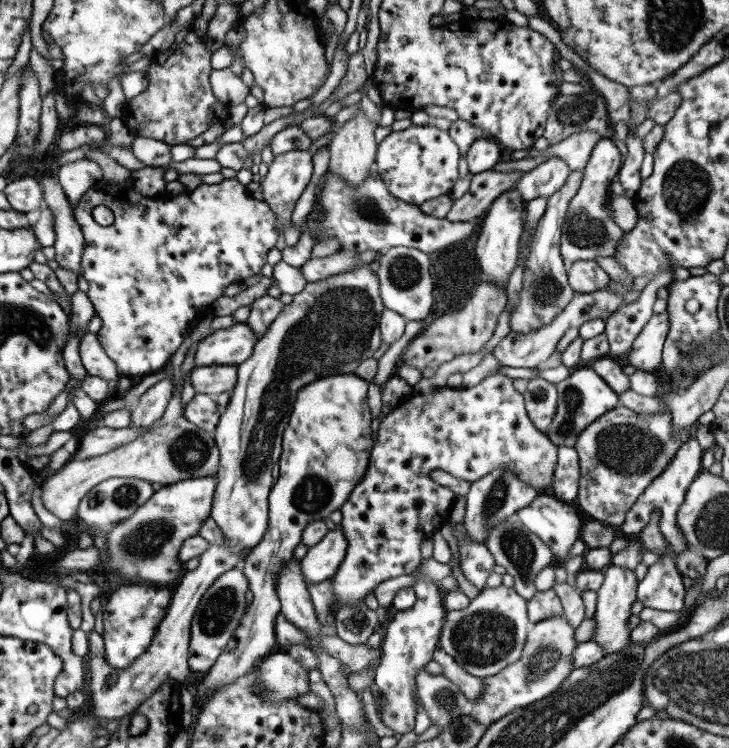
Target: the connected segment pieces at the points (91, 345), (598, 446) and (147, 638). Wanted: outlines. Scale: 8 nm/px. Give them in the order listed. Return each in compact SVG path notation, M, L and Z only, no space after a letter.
M86 332L79 341L79 356L86 374L103 380L117 380L121 374L115 363L104 353L95 334Z
M616 406L596 418L580 431L572 446L578 456L579 480L577 484L577 504L585 517L619 528L631 505L647 485L665 470L677 449L688 439L689 431L683 429L676 435L672 431L672 418L669 413L636 413L627 407Z
M152 584L119 585L109 598L104 599L102 612L105 662L110 667L124 669L146 651L155 636L159 622L164 618L171 598L172 587Z

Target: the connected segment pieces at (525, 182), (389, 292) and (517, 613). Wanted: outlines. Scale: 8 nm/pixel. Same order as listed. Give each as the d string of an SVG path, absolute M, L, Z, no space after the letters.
M549 158L529 171L525 171L513 188L519 191L524 202L537 196L550 197L557 192L570 173L568 166L559 158Z
M393 246L381 253L376 275L379 281L379 298L384 308L393 310L409 322L427 319L433 313L434 303L430 264L427 262L429 255L405 246Z
M483 587L465 608L446 611L438 647L452 656L465 672L483 678L497 674L503 667L519 660L530 626L526 600L512 587Z

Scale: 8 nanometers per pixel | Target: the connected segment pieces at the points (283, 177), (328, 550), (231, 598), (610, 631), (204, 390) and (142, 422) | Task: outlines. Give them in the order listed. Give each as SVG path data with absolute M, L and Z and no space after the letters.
M289 150L285 154L273 156L263 180L259 182L259 185L256 185L261 190L262 201L273 211L277 225L284 232L287 247L293 246L299 240L300 232L289 218L291 218L291 211L295 201L307 186L309 178L311 178L311 171L312 156L308 150Z
M337 526L335 530L328 531L321 541L310 546L303 558L297 562L299 572L306 584L317 584L335 575L343 556L347 540Z
M233 568L215 578L213 584L202 594L191 618L187 651L188 670L208 671L215 659L223 652L235 628L239 625L241 615L247 608L247 602L245 602L245 590L247 589L248 582L245 575L238 568Z
M609 565L601 570L603 580L596 590L596 604L593 613L595 632L590 640L602 646L606 654L615 654L630 643L627 618L631 616L632 604L636 601L637 579L634 572L623 567Z
M231 364L193 367L189 382L195 393L212 397L229 391L236 383L236 367Z
M166 367L165 372L168 376L159 382L154 382L141 394L135 409L130 412L130 423L127 427L151 426L163 414L170 399L173 382L171 373Z

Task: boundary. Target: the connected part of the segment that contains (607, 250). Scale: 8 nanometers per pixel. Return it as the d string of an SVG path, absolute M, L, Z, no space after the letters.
M600 137L582 170L580 185L576 194L568 202L562 222L559 254L562 262L565 262L565 270L569 264L578 260L589 260L597 256L614 256L624 230L611 218L607 204L609 195L607 187L615 180L621 165L622 157L615 144L608 138Z

